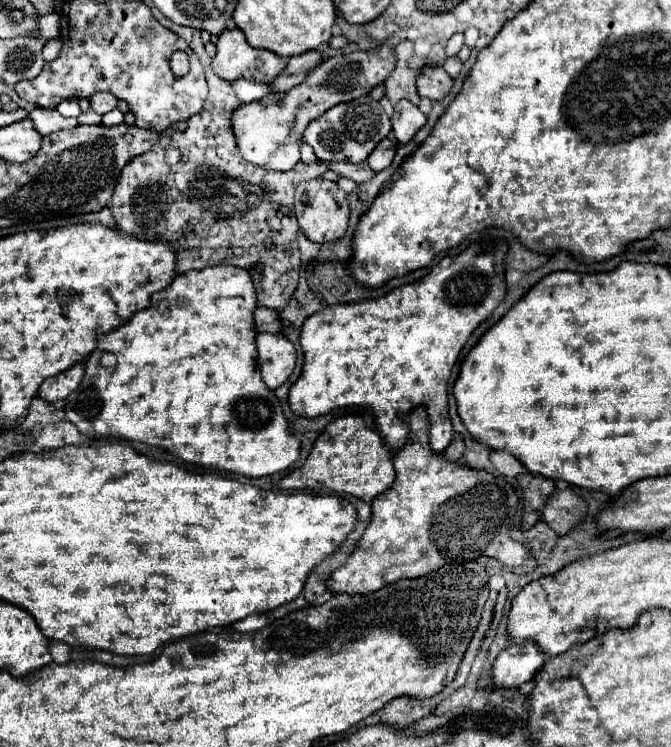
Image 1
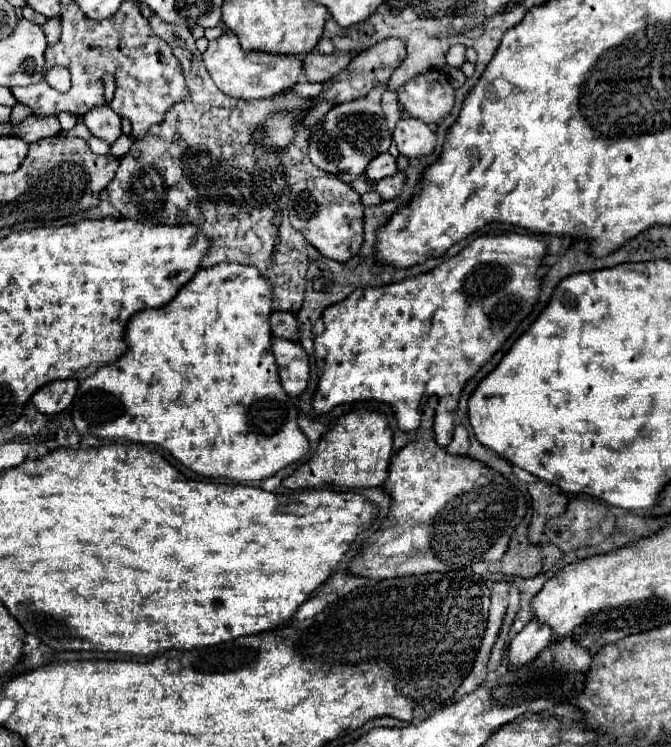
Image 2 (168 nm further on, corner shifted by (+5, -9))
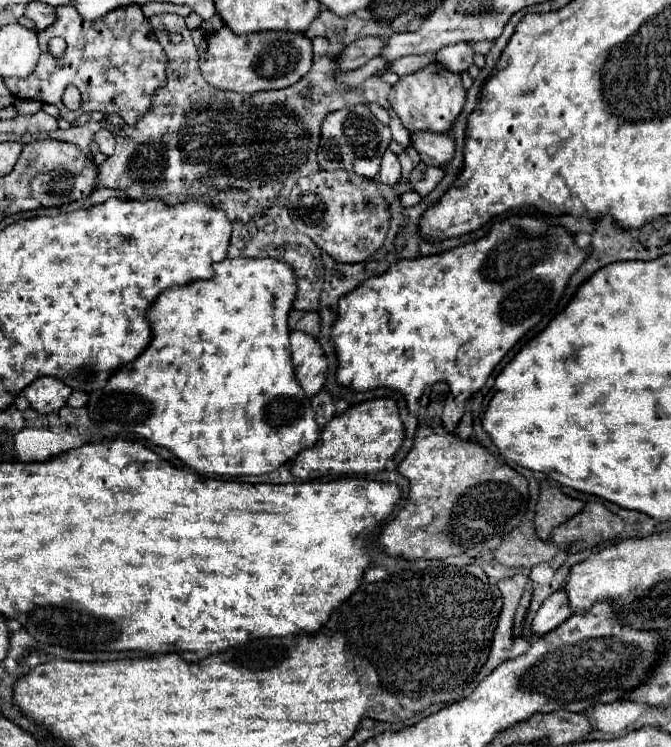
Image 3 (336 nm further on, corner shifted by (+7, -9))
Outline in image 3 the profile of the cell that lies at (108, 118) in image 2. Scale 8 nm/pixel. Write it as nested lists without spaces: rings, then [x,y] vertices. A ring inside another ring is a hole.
[[[102,127],[98,133],[96,133],[96,139],[94,139],[96,143],[98,143],[98,147],[100,147],[100,151],[104,153],[104,155],[112,155],[114,153],[114,135],[112,135],[112,131],[108,129],[108,127]]]

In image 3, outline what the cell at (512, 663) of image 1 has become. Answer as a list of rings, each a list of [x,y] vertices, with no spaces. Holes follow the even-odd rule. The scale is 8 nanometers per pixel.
[[[560,589],[540,605],[540,609],[532,621],[532,633],[536,637],[542,637],[542,635],[550,633],[552,629],[556,629],[558,625],[562,625],[570,615],[572,615],[572,611],[568,609],[566,595]]]

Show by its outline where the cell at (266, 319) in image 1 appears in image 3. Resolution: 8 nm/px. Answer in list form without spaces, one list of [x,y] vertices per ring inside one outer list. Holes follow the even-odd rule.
[[[290,311],[288,313],[288,329],[290,331],[304,331],[312,337],[320,331],[320,319],[316,311]]]

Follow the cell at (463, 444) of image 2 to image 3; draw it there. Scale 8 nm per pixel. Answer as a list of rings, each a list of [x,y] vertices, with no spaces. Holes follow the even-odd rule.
[[[464,413],[464,417],[460,419],[456,431],[454,431],[460,439],[470,439],[472,435],[472,413]]]

